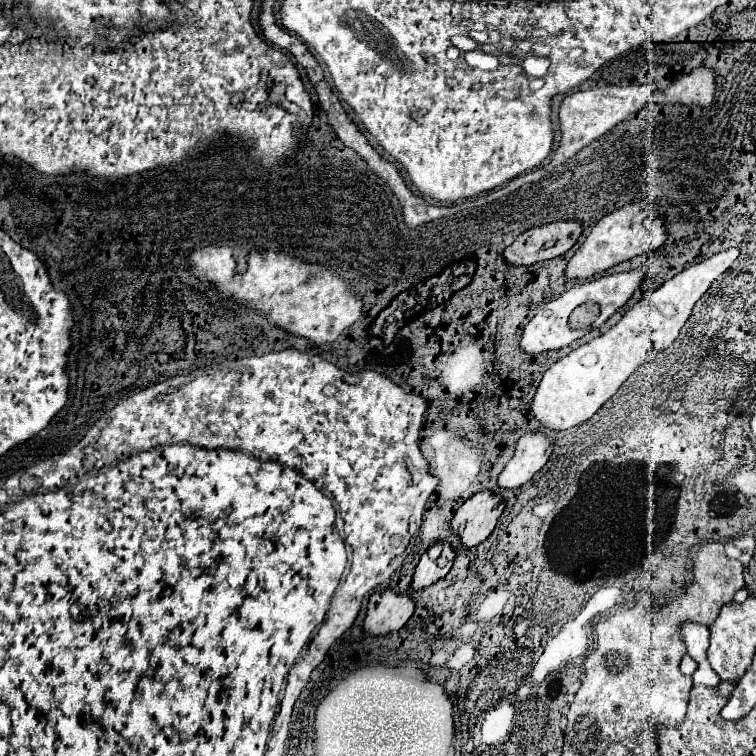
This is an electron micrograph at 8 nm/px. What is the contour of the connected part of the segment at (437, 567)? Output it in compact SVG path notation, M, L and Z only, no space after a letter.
M443 542L443 552L439 558L431 560L427 554L421 556L419 564L417 564L417 570L415 570L415 576L413 576L413 582L411 582L411 588L413 590L419 590L419 588L427 588L431 586L433 582L441 580L453 566L453 558L455 558L455 550L451 544Z

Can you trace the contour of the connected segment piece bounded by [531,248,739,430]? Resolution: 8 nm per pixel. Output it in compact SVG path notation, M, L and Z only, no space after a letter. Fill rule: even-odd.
M729 248L685 268L683 272L667 280L659 290L641 298L631 310L627 310L627 314L611 330L593 338L587 344L581 344L577 350L557 360L545 372L537 388L531 406L535 418L541 420L549 430L573 428L589 420L619 390L619 386L631 376L631 372L637 366L655 360L659 352L663 352L662 350L669 348L677 340L683 324L691 316L695 302L709 290L715 278L719 278L723 272L731 268L737 256L739 256L739 248Z

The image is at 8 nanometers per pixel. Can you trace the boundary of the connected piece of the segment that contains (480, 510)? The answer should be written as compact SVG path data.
M491 490L473 494L453 516L451 528L463 540L467 548L481 544L495 528L499 516L505 510L505 502Z

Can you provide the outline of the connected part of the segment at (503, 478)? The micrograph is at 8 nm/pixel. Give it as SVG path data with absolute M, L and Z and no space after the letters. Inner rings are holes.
M525 432L515 446L515 454L499 476L501 490L513 490L529 482L549 460L553 452L551 436L543 432Z

